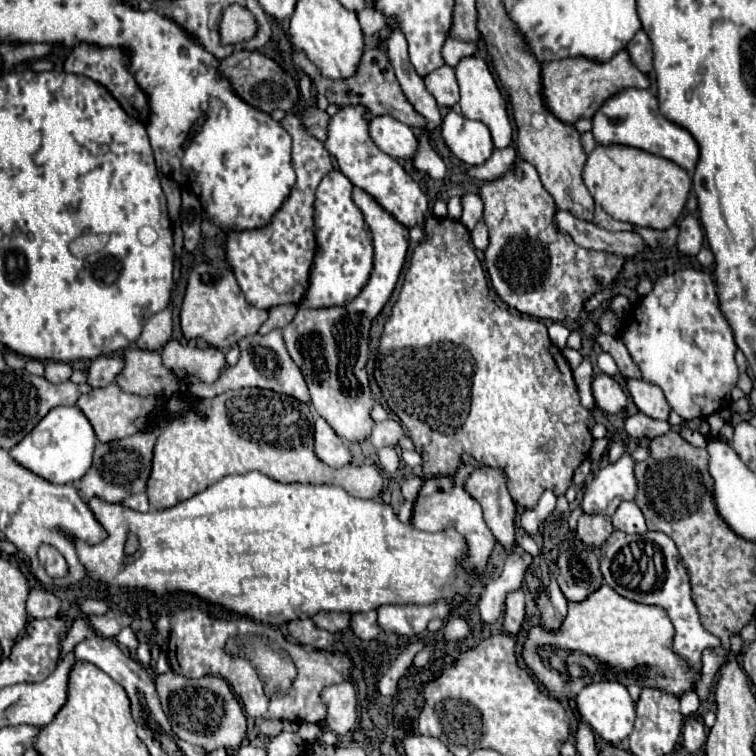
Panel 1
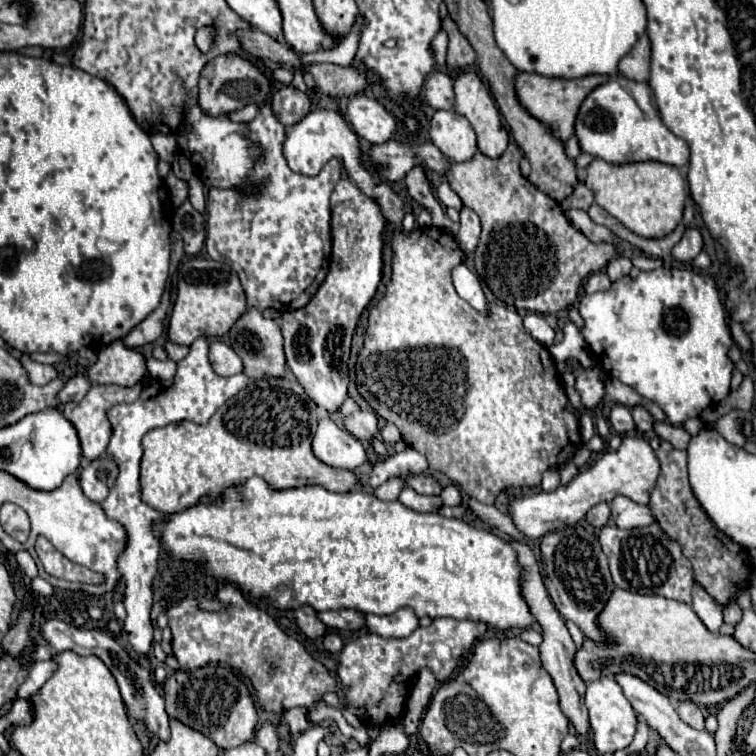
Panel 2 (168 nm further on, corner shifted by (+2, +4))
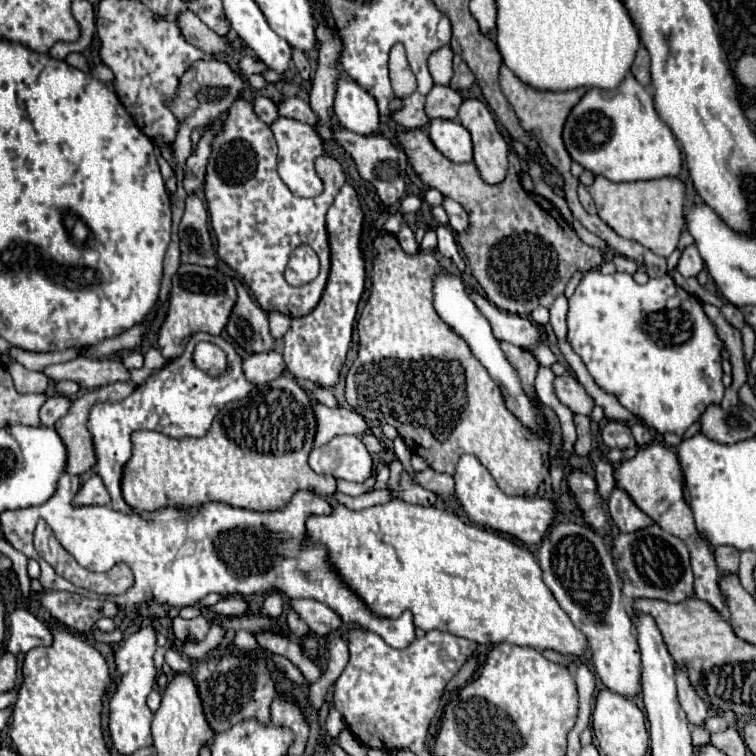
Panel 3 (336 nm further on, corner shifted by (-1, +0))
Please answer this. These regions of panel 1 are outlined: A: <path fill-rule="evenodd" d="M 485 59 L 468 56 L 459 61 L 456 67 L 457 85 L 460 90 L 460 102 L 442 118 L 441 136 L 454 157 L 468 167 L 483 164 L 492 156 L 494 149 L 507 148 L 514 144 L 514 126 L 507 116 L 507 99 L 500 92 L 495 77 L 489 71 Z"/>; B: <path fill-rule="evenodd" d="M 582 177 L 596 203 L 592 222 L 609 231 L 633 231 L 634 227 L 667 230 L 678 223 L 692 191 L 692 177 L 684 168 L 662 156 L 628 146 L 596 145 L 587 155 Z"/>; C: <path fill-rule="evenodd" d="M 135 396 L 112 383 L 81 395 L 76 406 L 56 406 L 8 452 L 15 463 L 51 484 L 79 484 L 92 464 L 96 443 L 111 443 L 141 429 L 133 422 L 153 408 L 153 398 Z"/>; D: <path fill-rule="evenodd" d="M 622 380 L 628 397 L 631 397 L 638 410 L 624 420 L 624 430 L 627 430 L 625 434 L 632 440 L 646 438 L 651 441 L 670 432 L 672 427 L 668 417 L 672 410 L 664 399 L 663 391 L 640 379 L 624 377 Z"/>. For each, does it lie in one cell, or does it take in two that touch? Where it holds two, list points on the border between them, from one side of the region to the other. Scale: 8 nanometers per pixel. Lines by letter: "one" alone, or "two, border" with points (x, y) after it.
A: two, border (458, 109), (469, 119), (480, 121), (486, 127), (494, 148)
B: two, border (596, 205), (599, 204), (612, 217), (628, 222), (633, 227)
C: two, border (76, 405), (89, 422), (95, 439), (98, 442)
D: two, border (638, 412), (641, 411), (655, 419), (667, 421)

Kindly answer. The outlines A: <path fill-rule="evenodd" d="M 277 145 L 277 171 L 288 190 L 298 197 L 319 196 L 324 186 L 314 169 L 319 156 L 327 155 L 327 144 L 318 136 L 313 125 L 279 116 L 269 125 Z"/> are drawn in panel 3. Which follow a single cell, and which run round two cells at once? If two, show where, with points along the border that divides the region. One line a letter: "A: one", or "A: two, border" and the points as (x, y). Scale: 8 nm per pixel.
A: one

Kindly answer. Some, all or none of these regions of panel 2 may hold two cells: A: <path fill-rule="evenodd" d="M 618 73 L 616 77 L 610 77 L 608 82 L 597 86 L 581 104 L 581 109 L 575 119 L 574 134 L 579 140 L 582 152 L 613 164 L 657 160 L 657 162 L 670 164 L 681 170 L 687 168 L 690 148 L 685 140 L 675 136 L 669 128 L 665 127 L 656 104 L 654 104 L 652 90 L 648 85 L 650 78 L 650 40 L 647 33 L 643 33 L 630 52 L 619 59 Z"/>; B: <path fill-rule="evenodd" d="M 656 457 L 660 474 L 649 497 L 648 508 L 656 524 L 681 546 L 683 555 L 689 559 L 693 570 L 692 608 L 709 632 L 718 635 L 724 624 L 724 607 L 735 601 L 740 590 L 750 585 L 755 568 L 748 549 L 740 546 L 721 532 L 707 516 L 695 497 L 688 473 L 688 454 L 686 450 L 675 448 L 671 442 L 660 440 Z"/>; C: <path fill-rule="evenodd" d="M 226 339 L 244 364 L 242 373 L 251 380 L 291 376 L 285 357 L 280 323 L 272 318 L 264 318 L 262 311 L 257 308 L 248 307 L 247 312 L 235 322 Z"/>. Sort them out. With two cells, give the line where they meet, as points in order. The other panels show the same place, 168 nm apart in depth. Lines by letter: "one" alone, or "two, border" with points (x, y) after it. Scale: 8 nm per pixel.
A: two, border (619, 74), (633, 79), (647, 83)
B: two, border (694, 583), (698, 583), (719, 604), (724, 606)
C: one

